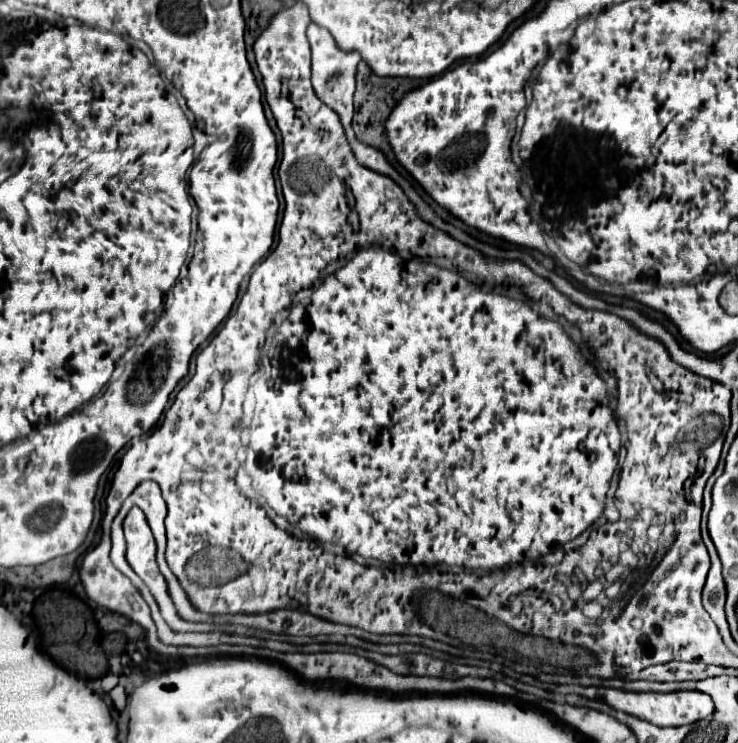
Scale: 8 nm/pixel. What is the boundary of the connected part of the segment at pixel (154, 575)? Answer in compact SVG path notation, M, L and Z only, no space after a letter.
M132 508L124 520L124 534L126 534L126 542L128 542L128 552L126 552L126 558L128 558L128 564L132 566L132 570L144 580L144 584L150 588L150 592L154 594L158 606L160 606L160 612L162 612L162 618L168 622L168 626L174 630L174 632L228 632L228 634L244 634L244 636L260 636L260 638L270 638L272 634L268 632L256 632L254 628L248 628L248 626L234 626L234 624L202 624L202 622L188 622L184 618L178 616L176 608L174 608L174 602L168 594L168 584L164 580L164 576L160 574L158 570L158 564L156 564L156 542L154 542L154 536L150 532L150 526L146 524L146 518L144 518L144 512L140 508Z

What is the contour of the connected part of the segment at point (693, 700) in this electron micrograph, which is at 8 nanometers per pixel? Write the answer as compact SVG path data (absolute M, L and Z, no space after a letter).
M616 690L616 708L622 712L628 712L632 716L638 716L646 722L652 722L656 726L684 726L698 722L714 712L714 702L704 692L626 692Z

